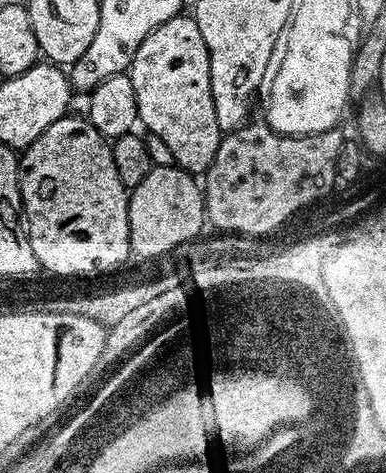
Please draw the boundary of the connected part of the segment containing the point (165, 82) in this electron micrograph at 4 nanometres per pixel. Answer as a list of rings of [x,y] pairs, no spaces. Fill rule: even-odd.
[[[177,16],[166,20],[142,44],[138,44],[138,52],[134,56],[130,73],[134,84],[134,96],[138,100],[138,122],[149,134],[158,136],[170,147],[173,163],[181,170],[187,170],[193,176],[202,176],[210,168],[214,160],[214,152],[218,152],[218,144],[222,141],[222,131],[218,124],[218,116],[214,116],[214,96],[210,92],[210,56],[206,52],[206,40],[202,40],[202,32],[198,32],[195,17]]]

